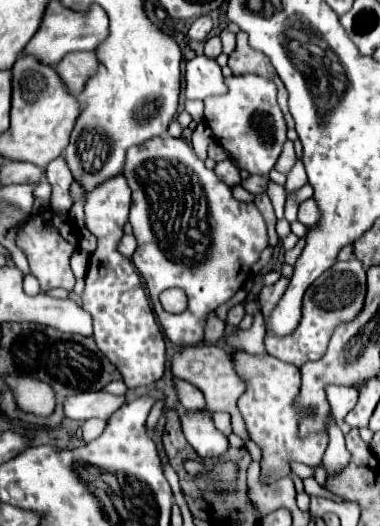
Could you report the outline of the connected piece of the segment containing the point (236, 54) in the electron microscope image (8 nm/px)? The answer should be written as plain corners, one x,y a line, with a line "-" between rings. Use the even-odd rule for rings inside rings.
243,31
237,33
237,49
229,55
229,67
235,75
255,73
255,75
265,75
265,77
275,81
275,85
279,89
279,107
281,107
285,121
287,121
287,137
291,141
297,141
295,122
289,113
289,109
287,109
287,89
285,89
283,81
279,79
279,75
275,73
273,65
269,63
269,57
265,57
261,51
255,51
253,47
249,47
247,35

